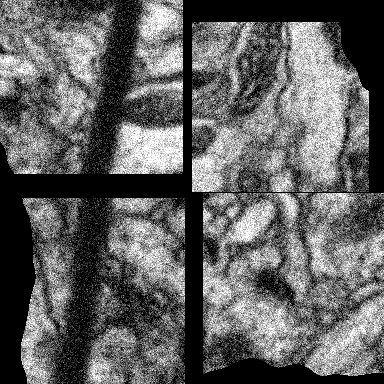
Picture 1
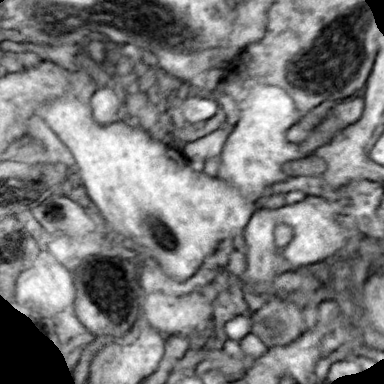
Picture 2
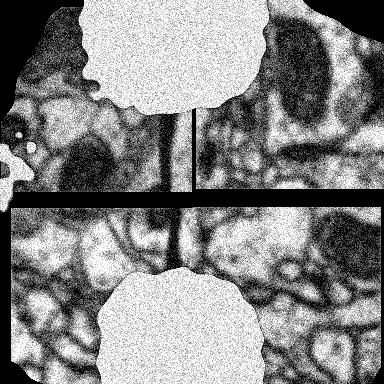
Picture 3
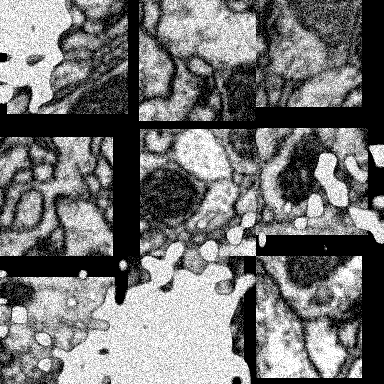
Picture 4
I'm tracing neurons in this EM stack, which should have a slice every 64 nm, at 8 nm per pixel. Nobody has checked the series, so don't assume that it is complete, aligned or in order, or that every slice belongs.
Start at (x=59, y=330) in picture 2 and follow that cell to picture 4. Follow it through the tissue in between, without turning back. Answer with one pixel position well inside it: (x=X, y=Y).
(x=157, y=141)

